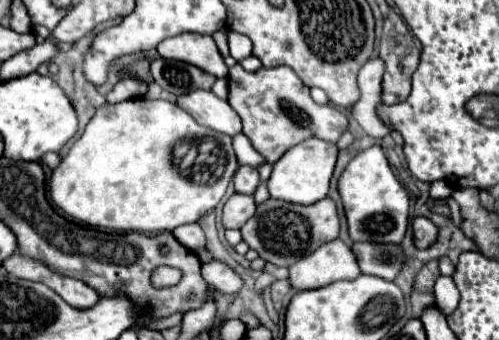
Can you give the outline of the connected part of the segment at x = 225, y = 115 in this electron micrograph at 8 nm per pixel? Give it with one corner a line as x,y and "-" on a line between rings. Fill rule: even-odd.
193,90
177,96
177,106
189,112
201,126
209,126
217,132
235,136
241,132
241,118
233,112
227,100
217,98
211,90

